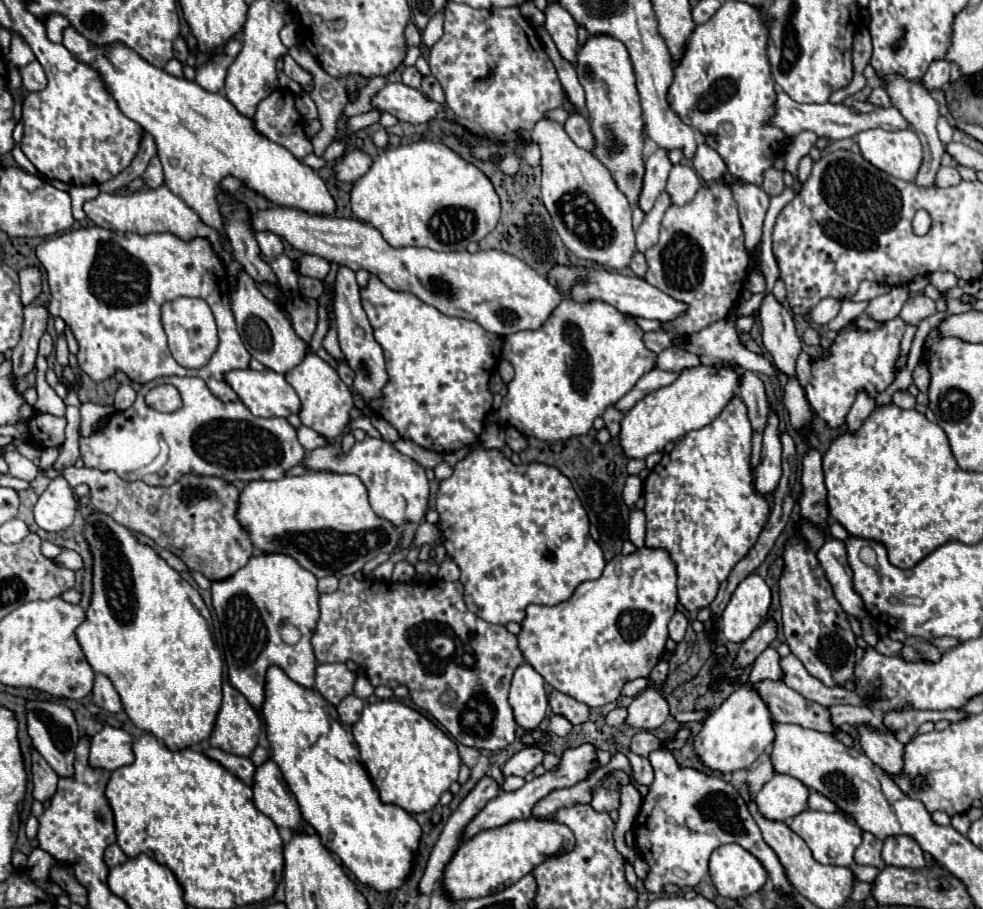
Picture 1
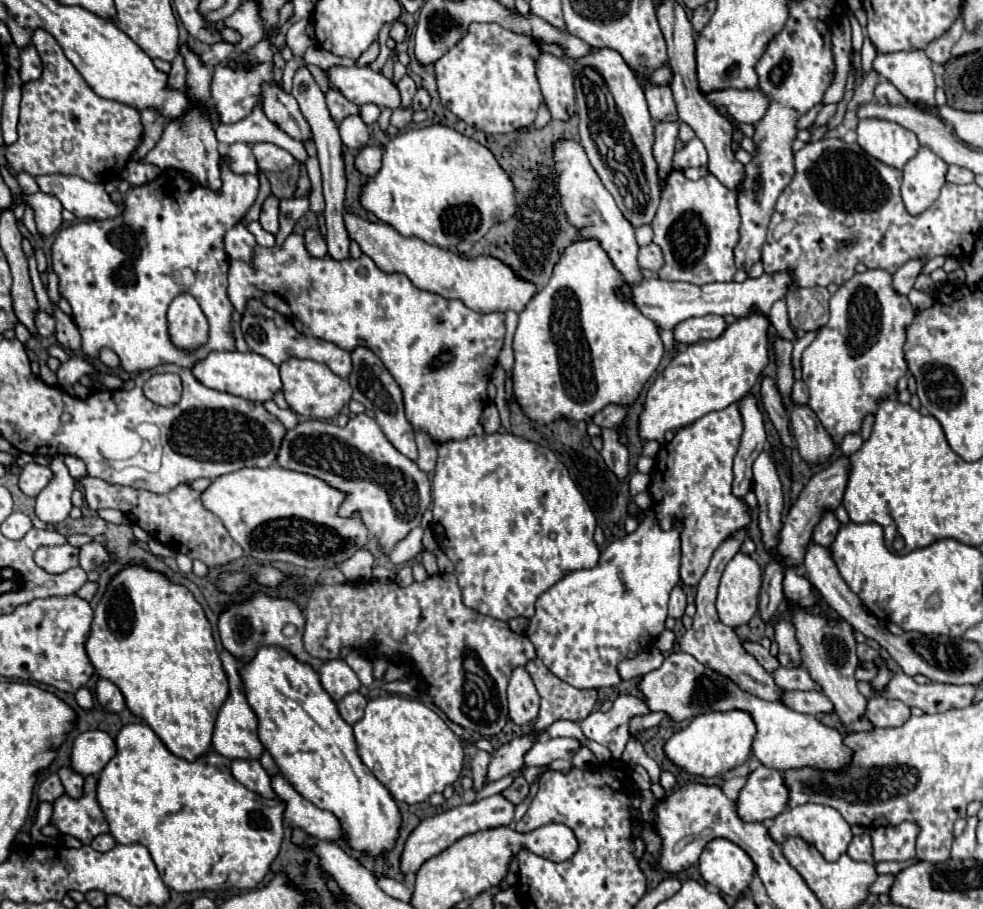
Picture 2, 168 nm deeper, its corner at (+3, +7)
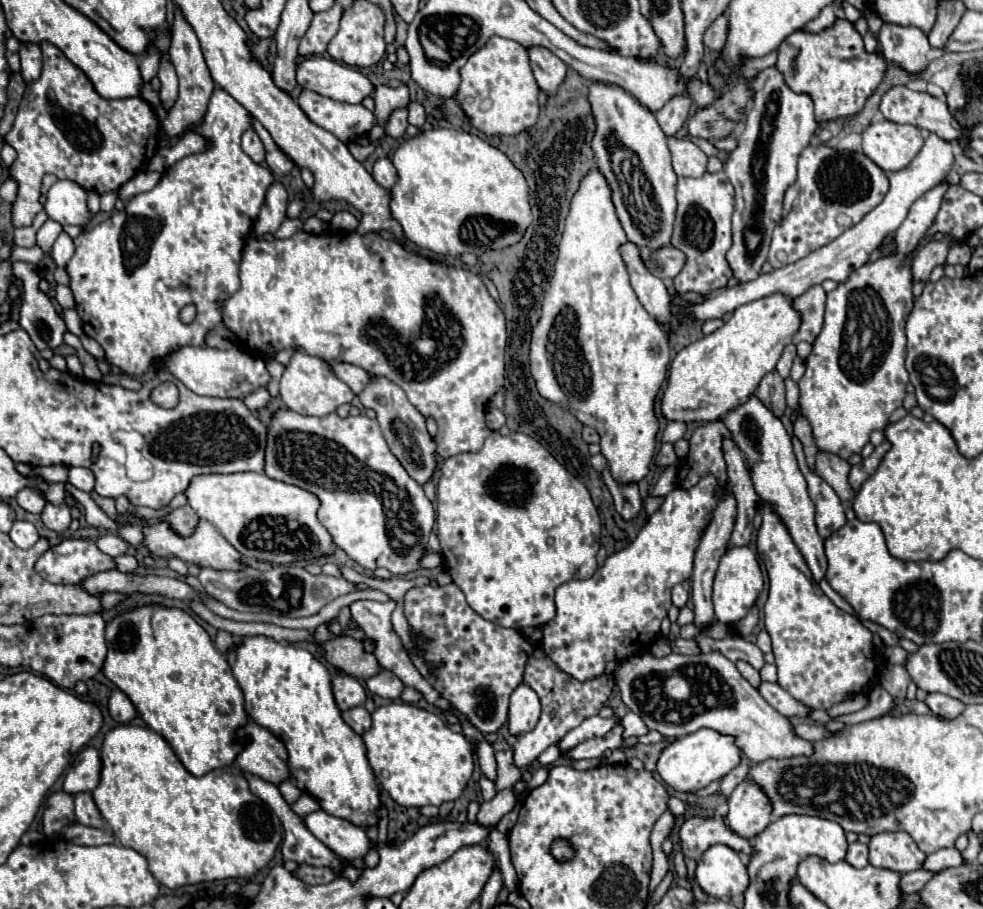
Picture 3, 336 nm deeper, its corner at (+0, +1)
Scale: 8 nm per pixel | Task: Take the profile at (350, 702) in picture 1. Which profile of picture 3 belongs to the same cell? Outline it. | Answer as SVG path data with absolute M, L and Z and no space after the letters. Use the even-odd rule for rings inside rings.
M355 707L349 711L343 711L343 719L357 735L363 735L363 731L367 731L371 727L371 715L367 713L365 707Z

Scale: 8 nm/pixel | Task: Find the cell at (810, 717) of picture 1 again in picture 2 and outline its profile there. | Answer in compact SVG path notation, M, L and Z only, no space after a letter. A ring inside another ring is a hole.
M740 531L736 533L734 537L730 537L728 541L724 541L712 561L710 561L710 567L708 571L704 573L704 577L700 579L700 583L697 585L697 595L695 600L696 613L693 617L693 625L684 633L682 641L680 641L680 647L684 653L690 653L696 661L700 661L702 665L708 663L708 669L728 677L730 681L734 681L740 689L744 689L746 693L752 693L760 699L766 699L766 701L782 701L782 695L784 695L784 689L780 689L774 681L774 677L744 649L742 641L738 639L738 635L734 633L732 627L726 627L720 619L718 619L718 613L716 613L716 593L718 593L718 585L720 585L720 577L724 573L724 567L726 563L738 553L742 541L746 537L746 531Z

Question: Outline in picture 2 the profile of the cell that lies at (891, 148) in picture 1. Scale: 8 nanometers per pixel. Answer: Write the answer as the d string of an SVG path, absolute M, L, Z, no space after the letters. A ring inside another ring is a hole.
M862 119L856 131L858 131L858 145L868 155L896 169L904 169L904 165L920 149L918 137L892 121Z

